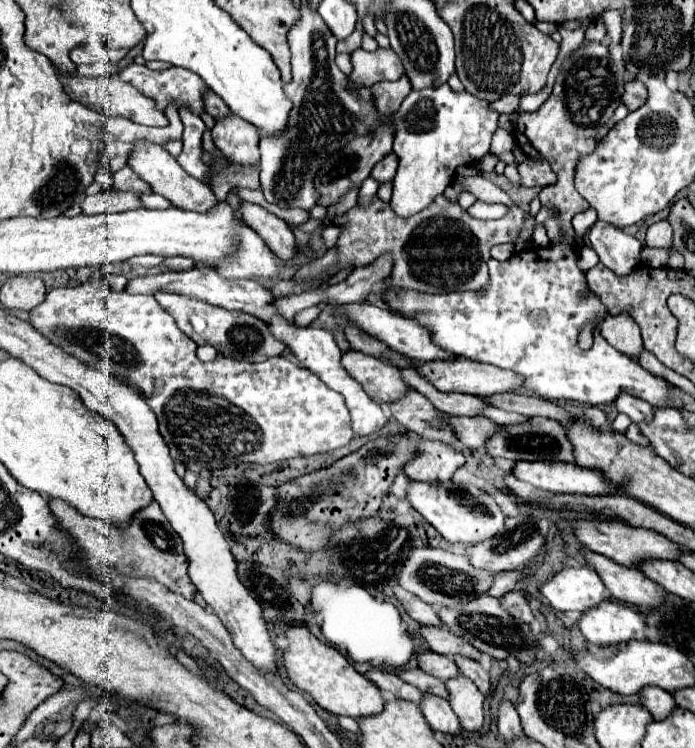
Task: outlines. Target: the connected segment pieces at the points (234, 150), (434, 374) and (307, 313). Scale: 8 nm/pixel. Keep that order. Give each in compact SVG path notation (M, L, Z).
M226 117L216 121L212 129L214 145L224 153L228 163L240 167L258 167L258 129L242 117Z
M452 359L452 361L426 361L426 363L418 363L414 361L412 365L416 365L416 371L430 381L438 391L446 391L446 393L470 393L470 395L494 395L494 393L506 393L506 391L516 391L522 387L522 377L512 373L512 371L504 371L498 369L494 365L486 365L486 363L478 363L472 359Z
M310 307L310 309L304 309L300 315L296 315L294 321L296 321L296 325L310 325L318 317L318 313L320 313L318 307Z

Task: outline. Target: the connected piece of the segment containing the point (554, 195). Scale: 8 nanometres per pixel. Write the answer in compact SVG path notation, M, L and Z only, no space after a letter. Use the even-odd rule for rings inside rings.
M590 43L582 45L574 55L570 55L562 71L554 83L552 95L534 111L520 115L514 127L514 135L518 141L518 147L528 155L528 141L538 151L542 159L546 159L552 165L552 171L558 175L558 183L554 187L544 187L540 191L542 205L552 205L560 209L560 219L548 219L544 225L548 229L548 237L554 241L560 231L566 231L572 243L578 243L570 219L576 213L586 211L590 205L588 201L574 189L574 167L578 161L578 155L590 153L596 145L598 131L612 119L614 109L620 103L620 97L624 93L624 79L622 71L612 61L608 49L602 43Z

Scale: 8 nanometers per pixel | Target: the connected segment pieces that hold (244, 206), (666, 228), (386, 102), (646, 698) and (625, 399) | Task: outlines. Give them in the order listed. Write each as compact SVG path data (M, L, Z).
M240 201L238 207L242 221L256 229L256 233L268 243L268 247L280 257L280 259L290 259L292 257L292 249L296 245L296 239L288 227L288 223L284 223L282 219L278 219L276 215L268 213L264 207L248 203L248 201Z
M658 221L658 223L648 227L648 233L646 233L646 245L648 247L668 245L670 239L672 239L672 227L668 221Z
M402 75L402 77L400 77L398 81L394 81L394 83L380 81L380 83L372 85L372 93L374 93L374 97L376 97L376 107L378 107L378 111L384 113L384 115L394 113L410 91L412 91L412 87L410 87L410 81L408 81L406 75Z
M644 687L640 691L640 699L642 699L642 705L652 713L656 721L666 719L676 709L674 697L668 691L658 689L658 687Z
M628 393L616 397L614 401L616 409L624 415L628 415L634 423L640 423L642 419L644 421L650 421L652 419L652 405L648 405L646 401L640 401L638 397L630 397Z

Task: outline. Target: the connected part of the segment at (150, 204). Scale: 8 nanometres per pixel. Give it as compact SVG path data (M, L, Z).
M141 193L138 194L142 197L142 203L148 207L148 209L170 209L172 203L168 203L166 199L155 193Z

